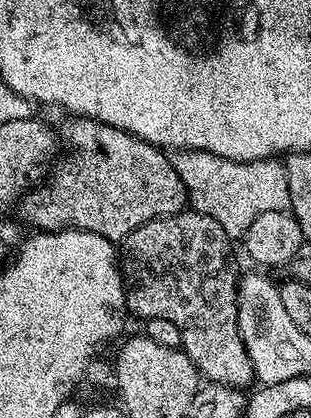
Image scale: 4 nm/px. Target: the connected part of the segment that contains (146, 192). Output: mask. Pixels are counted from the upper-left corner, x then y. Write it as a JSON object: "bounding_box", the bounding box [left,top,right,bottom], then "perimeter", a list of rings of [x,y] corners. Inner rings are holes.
{"bounding_box":[19,118,187,244],"perimeter":[[[95,118],[68,119],[63,142],[69,145],[69,151],[56,163],[55,169],[47,180],[34,185],[19,203],[19,211],[25,222],[37,232],[46,230],[86,230],[108,238],[117,244],[126,238],[135,228],[147,224],[156,218],[166,218],[180,214],[187,206],[187,191],[179,172],[175,172],[173,159],[160,146],[135,138],[114,126],[98,122]]]}

